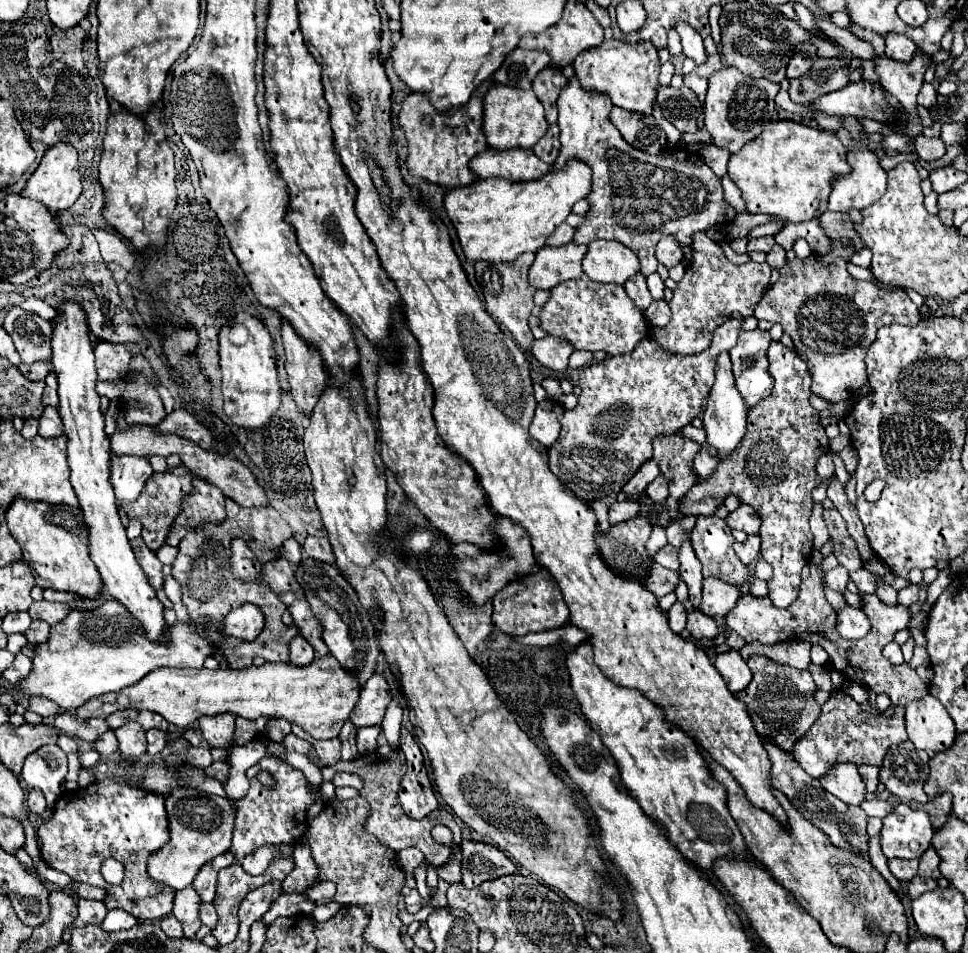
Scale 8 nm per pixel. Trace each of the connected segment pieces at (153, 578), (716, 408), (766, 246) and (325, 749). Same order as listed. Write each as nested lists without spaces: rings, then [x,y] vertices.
[[[134,538],[132,540],[132,550],[134,550],[134,554],[136,554],[136,558],[138,558],[144,574],[148,576],[150,586],[156,592],[162,590],[162,586],[164,586],[164,574],[162,574],[162,564],[156,558],[156,554],[152,550],[148,550],[148,546],[144,546],[142,538]]]
[[[720,352],[716,358],[716,382],[712,386],[712,392],[708,396],[708,404],[704,410],[704,428],[708,432],[708,444],[712,448],[716,448],[716,456],[722,460],[726,456],[732,454],[732,450],[738,446],[738,442],[744,436],[746,430],[746,414],[748,408],[744,406],[740,392],[734,386],[734,374],[732,374],[732,366],[730,366],[730,356],[728,352]]]
[[[766,236],[766,238],[748,238],[748,252],[770,252],[774,246],[774,238]]]
[[[310,738],[308,742],[316,748],[316,754],[322,766],[332,766],[340,760],[340,740],[338,738],[332,738],[332,740]]]

